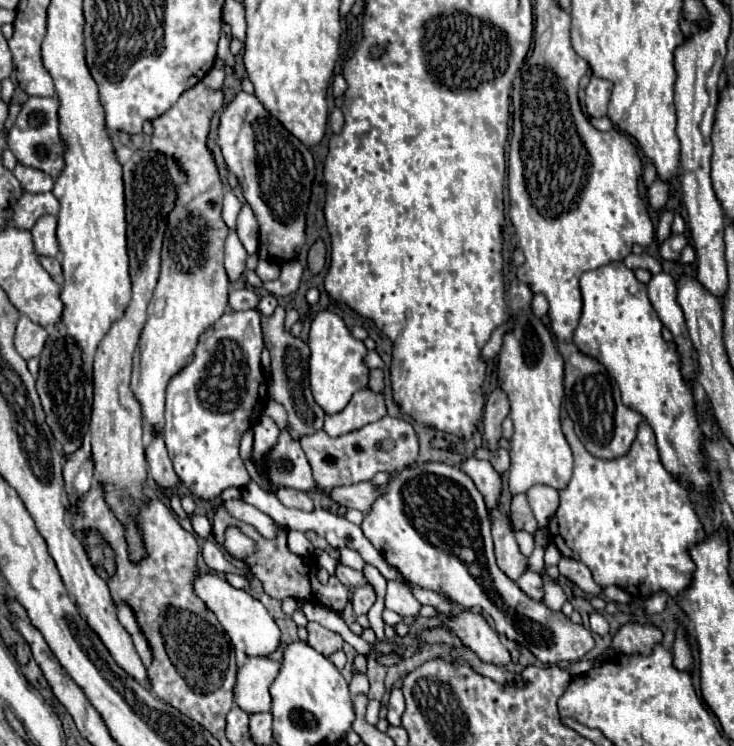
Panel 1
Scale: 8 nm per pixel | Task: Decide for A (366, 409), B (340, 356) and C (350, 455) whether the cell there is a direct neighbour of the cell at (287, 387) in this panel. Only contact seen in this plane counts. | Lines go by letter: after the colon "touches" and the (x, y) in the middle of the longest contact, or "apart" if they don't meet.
A: touches (323, 422)
B: touches (310, 382)
C: touches (311, 435)

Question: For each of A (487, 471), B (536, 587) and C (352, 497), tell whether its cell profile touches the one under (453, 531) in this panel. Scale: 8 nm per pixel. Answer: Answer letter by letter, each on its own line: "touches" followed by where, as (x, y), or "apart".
A: touches (475, 485)
B: touches (526, 593)
C: touches (377, 499)

